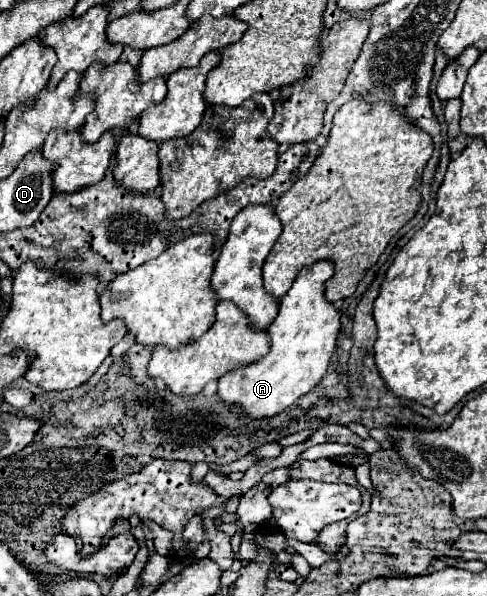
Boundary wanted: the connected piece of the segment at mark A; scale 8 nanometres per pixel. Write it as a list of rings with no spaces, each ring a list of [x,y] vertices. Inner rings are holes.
[[[315,262],[305,266],[291,290],[279,300],[279,314],[273,320],[273,324],[267,328],[269,340],[271,340],[271,352],[265,354],[265,358],[259,358],[257,362],[253,362],[253,366],[243,366],[241,370],[233,370],[231,378],[221,378],[219,380],[219,388],[217,388],[217,396],[225,402],[225,404],[235,404],[239,408],[243,408],[243,422],[251,422],[251,420],[261,420],[261,418],[271,418],[281,414],[285,408],[289,408],[297,398],[301,398],[303,394],[311,392],[325,376],[331,356],[335,352],[335,342],[339,336],[339,328],[341,328],[341,314],[335,310],[333,304],[329,304],[325,300],[325,280],[331,278],[333,274],[333,264],[331,262]]]

